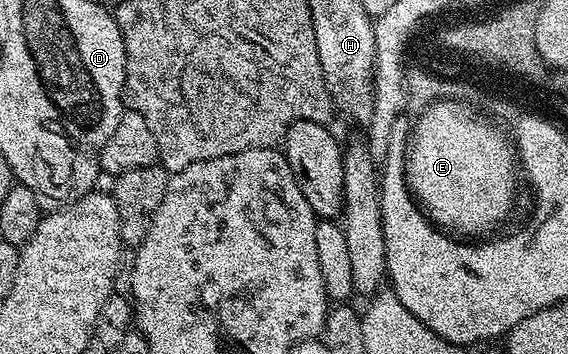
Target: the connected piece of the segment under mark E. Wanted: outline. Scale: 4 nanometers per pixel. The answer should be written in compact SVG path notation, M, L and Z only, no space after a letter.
M436 101L414 121L405 156L408 189L431 222L449 232L483 234L509 212L515 196L515 156L493 130L473 124L453 102Z

